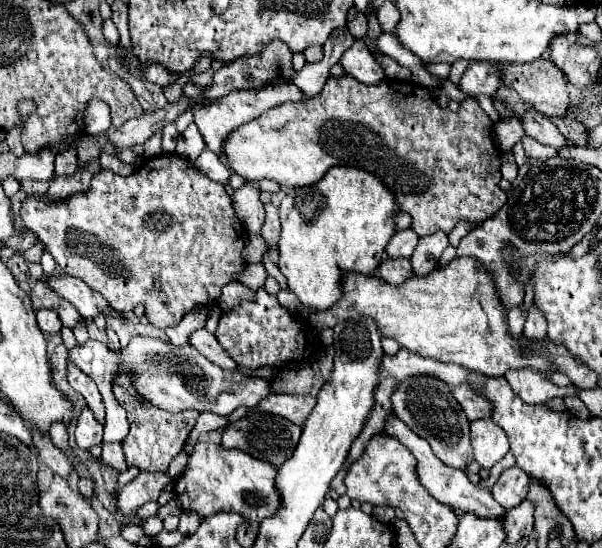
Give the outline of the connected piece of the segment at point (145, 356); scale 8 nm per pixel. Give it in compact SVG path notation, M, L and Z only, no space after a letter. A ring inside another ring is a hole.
M137 336L125 348L111 350L99 340L87 340L85 344L75 344L67 352L67 364L77 366L87 376L91 376L99 390L105 392L107 386L113 386L123 378L131 382L135 392L155 408L183 412L213 412L217 416L229 416L233 410L247 406L257 406L265 396L271 394L271 382L259 376L245 376L239 370L221 370L205 356L201 356L191 344L175 346L163 342L161 338Z

